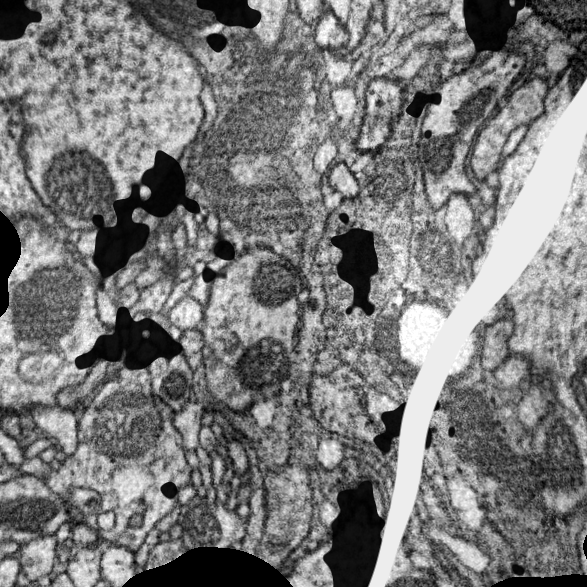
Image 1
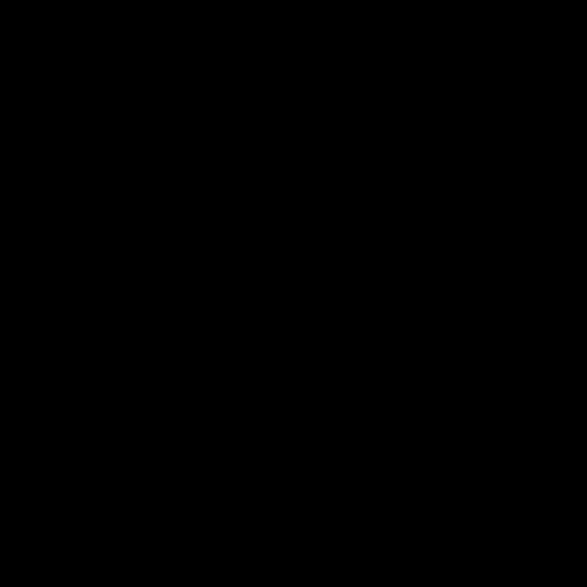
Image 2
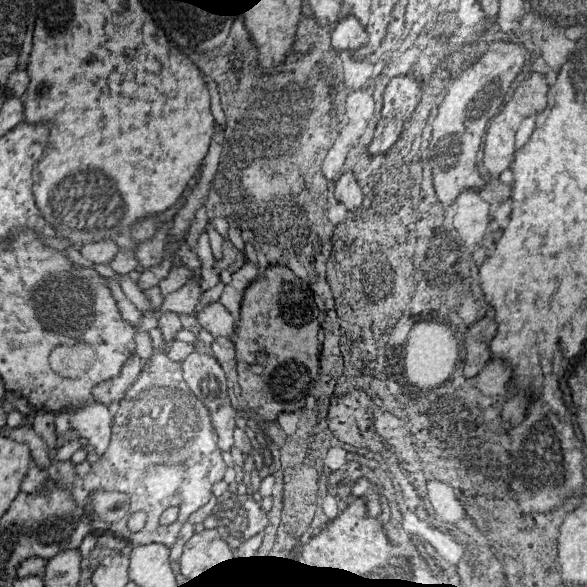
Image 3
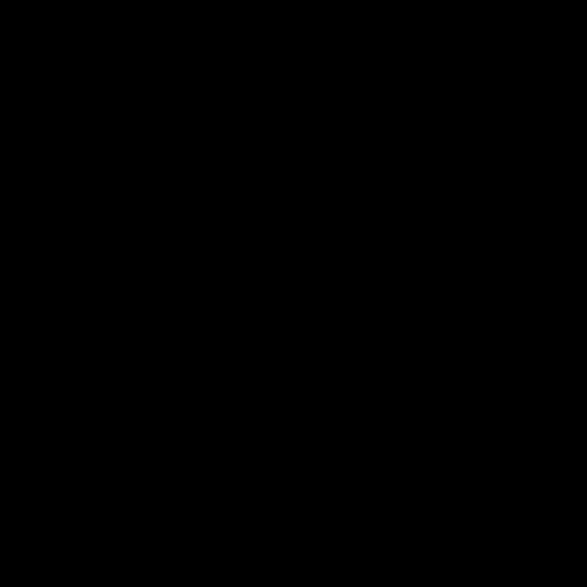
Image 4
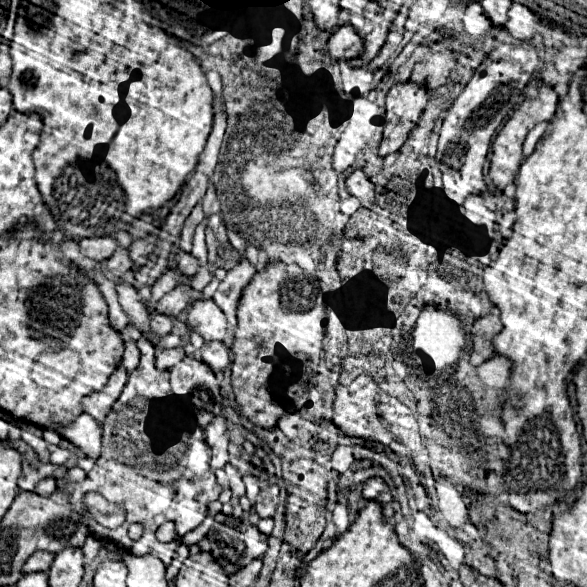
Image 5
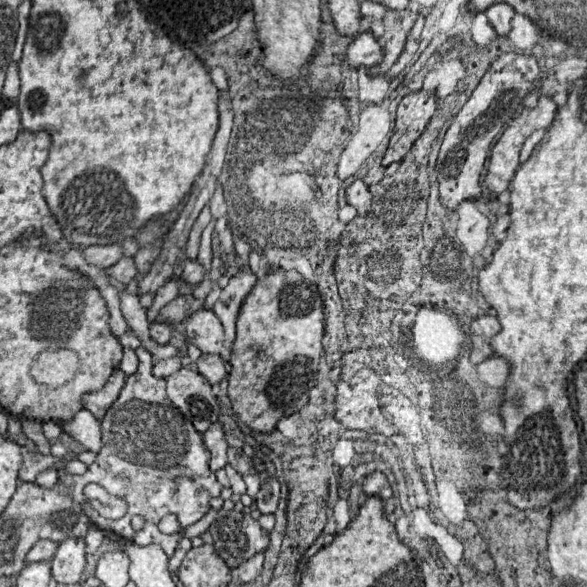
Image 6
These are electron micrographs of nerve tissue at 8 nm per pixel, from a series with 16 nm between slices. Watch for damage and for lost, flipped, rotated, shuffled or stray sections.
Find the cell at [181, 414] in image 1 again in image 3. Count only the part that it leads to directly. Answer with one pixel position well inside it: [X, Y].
[223, 420]

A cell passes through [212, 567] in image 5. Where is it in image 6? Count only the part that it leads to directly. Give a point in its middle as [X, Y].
[204, 574]

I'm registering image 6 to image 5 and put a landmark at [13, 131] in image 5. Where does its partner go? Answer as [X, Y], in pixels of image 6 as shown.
[22, 148]

